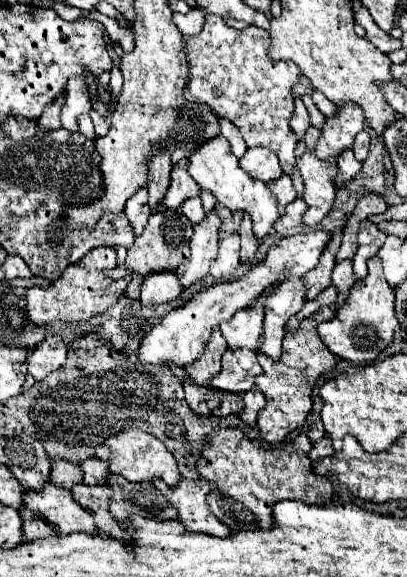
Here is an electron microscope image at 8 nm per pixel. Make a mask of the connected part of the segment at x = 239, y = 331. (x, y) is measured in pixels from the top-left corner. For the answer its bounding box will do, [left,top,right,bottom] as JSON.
[221,298,263,350]

